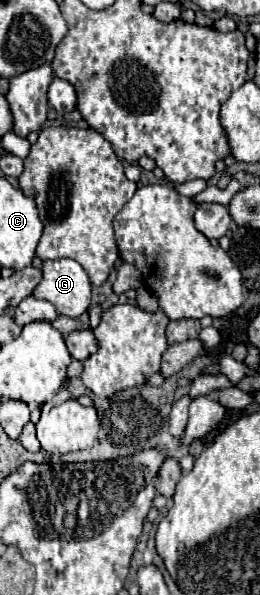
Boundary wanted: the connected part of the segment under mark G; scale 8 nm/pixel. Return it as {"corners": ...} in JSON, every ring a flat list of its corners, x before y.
{"corners":[[46,260,42,264,42,280,32,296,52,302,60,316,78,318,90,306,92,284,76,260]]}

